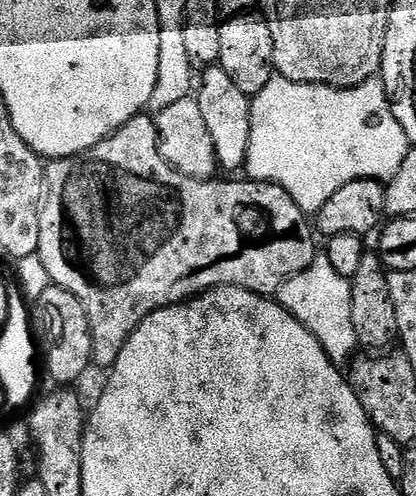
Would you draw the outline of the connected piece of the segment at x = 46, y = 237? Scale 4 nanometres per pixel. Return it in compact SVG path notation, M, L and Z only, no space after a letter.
M148 112L135 114L121 130L115 130L106 140L102 140L93 150L88 150L84 154L76 154L73 158L57 158L47 163L44 172L44 204L40 208L40 231L38 232L38 253L45 265L46 272L49 273L51 285L66 288L66 292L70 292L74 296L78 296L78 304L82 304L82 308L86 308L86 320L90 324L90 336L92 337L92 361L98 367L112 367L118 360L120 349L126 344L126 340L135 330L142 324L142 320L146 320L146 316L150 316L156 310L165 310L167 306L179 306L181 302L187 302L188 299L197 297L204 293L205 290L213 290L216 286L237 286L238 288L246 288L255 294L265 296L275 295L282 288L282 284L286 284L286 280L293 278L298 272L302 272L306 268L310 268L310 264L318 256L318 246L316 250L317 235L314 233L313 223L310 221L309 215L302 212L302 208L298 208L298 204L294 204L294 200L290 196L290 192L286 192L280 186L275 186L272 182L253 182L251 180L243 180L244 182L220 182L221 180L209 180L207 178L191 178L182 172L178 172L170 164L166 164L166 160L162 160L160 155L160 141L156 135L156 123L153 115Z

